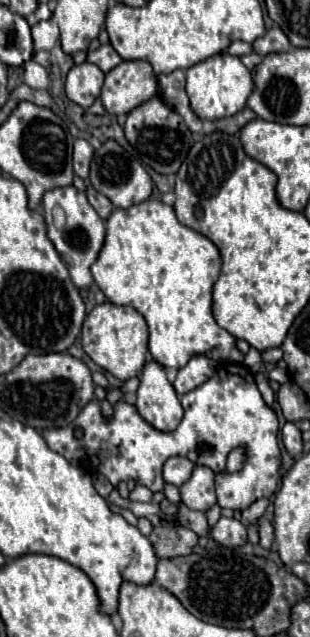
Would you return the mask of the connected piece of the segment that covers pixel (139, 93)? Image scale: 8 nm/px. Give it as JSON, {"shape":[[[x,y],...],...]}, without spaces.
{"shape":[[[127,60],[117,64],[107,76],[101,100],[107,112],[127,114],[157,94],[157,78],[149,62]]]}

